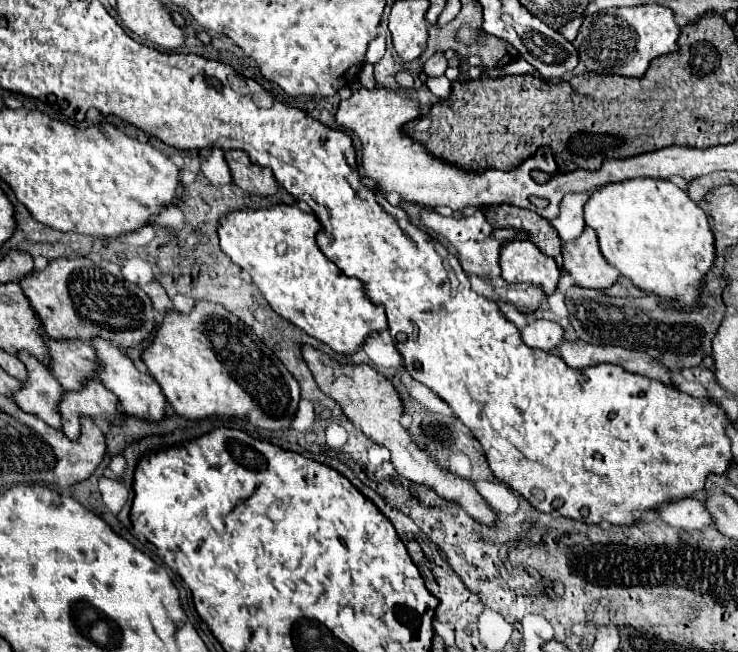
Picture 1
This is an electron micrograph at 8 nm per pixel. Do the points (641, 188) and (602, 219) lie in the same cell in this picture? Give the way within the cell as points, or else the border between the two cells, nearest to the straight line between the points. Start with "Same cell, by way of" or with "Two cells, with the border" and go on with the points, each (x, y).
Same cell, by way of (602, 217)

